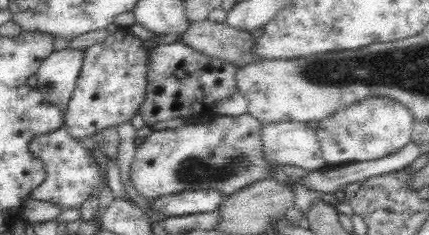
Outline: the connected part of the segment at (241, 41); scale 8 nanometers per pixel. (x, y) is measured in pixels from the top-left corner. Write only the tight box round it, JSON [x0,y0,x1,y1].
[181,18,263,68]

